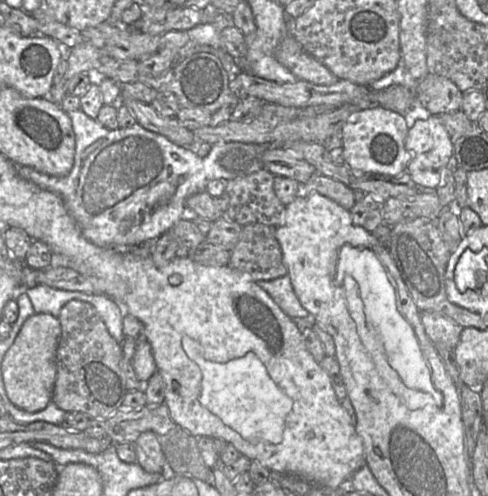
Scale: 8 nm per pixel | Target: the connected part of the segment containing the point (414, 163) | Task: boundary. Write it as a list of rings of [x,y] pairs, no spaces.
[[[429,115],[427,118],[417,119],[408,130],[405,148],[411,154],[407,171],[413,181],[424,190],[436,190],[441,181],[443,170],[454,154],[453,140],[442,124],[440,117]]]

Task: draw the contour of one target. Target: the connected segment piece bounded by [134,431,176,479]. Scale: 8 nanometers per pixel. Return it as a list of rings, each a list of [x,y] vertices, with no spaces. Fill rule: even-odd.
[[[152,431],[141,433],[134,442],[137,463],[148,473],[160,473],[163,479],[170,479],[176,474],[167,467],[160,440]]]

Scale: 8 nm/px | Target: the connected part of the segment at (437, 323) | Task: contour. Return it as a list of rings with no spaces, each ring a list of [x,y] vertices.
[[[421,311],[420,317],[425,332],[437,351],[456,348],[463,327],[433,311]]]

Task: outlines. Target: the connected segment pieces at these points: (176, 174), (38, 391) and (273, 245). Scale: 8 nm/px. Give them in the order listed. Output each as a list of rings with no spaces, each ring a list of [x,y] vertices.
[[[81,109],[67,113],[71,119],[72,128],[75,134],[75,156],[74,164],[71,171],[66,176],[51,176],[41,173],[28,166],[17,166],[18,174],[36,184],[42,189],[51,191],[58,194],[65,202],[66,208],[74,221],[77,223],[81,229],[83,235],[91,243],[99,247],[120,247],[120,248],[138,248],[144,243],[149,243],[165,232],[168,232],[172,227],[181,219],[188,215],[188,210],[186,207],[187,199],[196,193],[203,192],[206,190],[208,183],[213,179],[225,179],[227,181],[233,180],[235,178],[243,177],[251,173],[257,172],[264,169],[264,164],[262,162],[262,155],[268,148],[267,144],[255,144],[255,143],[243,143],[243,142],[223,142],[216,143],[212,145],[210,152],[205,157],[198,156],[189,148],[179,146],[167,137],[157,134],[155,132],[149,131],[142,127],[136,122],[132,127],[129,128],[118,128],[115,130],[107,129],[102,126],[97,119],[92,119],[86,115]]]
[[[35,313],[23,323],[13,344],[3,357],[1,374],[8,399],[29,413],[44,409],[52,400],[56,379],[56,350],[61,335],[58,318]]]
[[[263,224],[243,226],[239,240],[231,251],[228,266],[248,274],[255,282],[286,275],[276,227]]]

